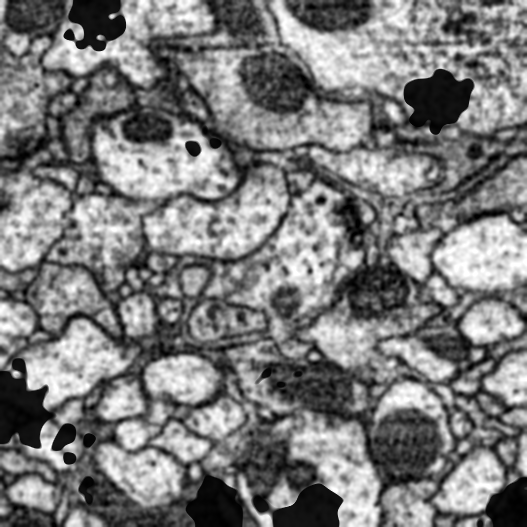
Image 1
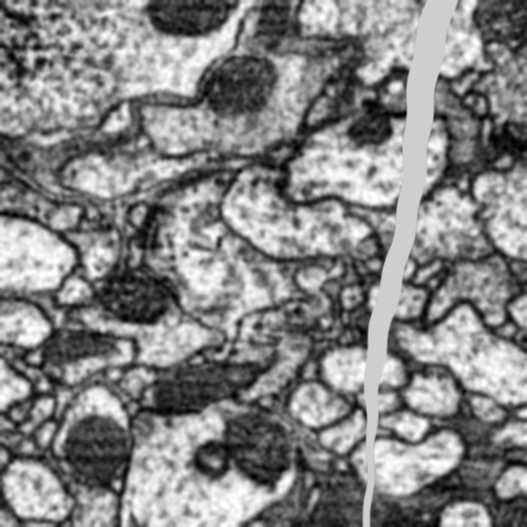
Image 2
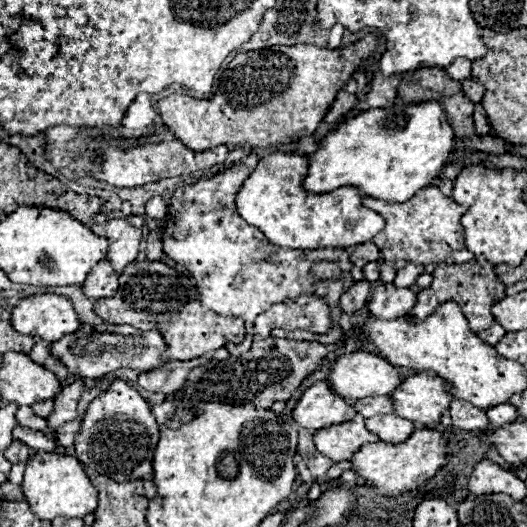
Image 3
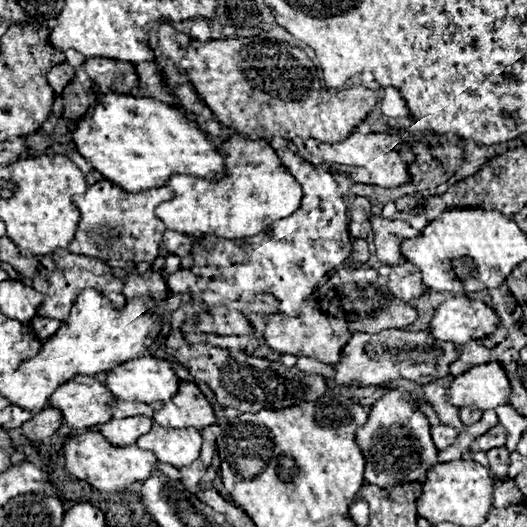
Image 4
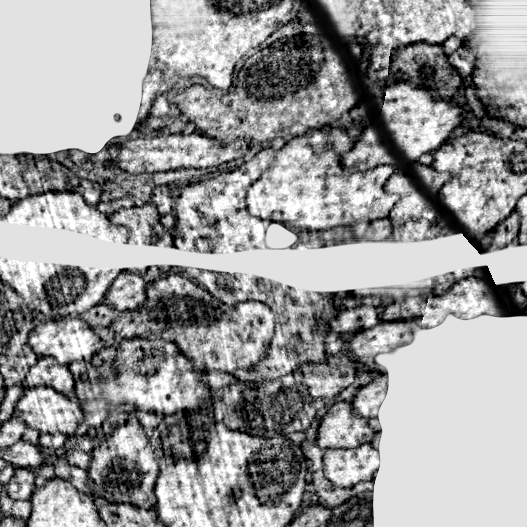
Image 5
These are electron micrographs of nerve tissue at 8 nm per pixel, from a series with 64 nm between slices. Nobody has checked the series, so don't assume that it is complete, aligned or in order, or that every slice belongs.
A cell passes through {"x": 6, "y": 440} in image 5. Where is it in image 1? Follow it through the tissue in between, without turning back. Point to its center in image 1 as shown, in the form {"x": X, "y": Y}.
{"x": 525, "y": 462}

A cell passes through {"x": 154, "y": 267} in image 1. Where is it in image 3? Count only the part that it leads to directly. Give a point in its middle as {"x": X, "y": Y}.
{"x": 361, "y": 255}

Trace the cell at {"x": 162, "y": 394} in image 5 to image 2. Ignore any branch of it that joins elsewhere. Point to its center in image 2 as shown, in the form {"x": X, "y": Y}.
{"x": 69, "y": 358}

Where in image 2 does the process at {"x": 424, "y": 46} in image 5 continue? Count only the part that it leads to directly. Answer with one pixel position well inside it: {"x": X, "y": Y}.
{"x": 464, "y": 128}

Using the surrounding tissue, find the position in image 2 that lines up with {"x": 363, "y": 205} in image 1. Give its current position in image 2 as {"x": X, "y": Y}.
{"x": 142, "y": 210}

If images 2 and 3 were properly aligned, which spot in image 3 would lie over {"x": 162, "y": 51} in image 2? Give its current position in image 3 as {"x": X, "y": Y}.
{"x": 176, "y": 45}

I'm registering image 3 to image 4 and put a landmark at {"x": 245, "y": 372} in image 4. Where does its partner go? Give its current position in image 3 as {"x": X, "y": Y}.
{"x": 270, "y": 365}

